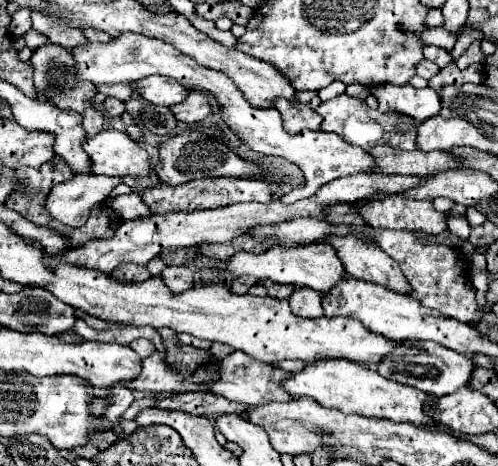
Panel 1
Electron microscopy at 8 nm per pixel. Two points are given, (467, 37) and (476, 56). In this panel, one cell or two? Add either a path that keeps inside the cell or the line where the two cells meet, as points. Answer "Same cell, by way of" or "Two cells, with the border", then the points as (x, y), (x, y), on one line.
Two cells, with the border (455, 61), (458, 60), (465, 53), (465, 50), (475, 40), (481, 40)

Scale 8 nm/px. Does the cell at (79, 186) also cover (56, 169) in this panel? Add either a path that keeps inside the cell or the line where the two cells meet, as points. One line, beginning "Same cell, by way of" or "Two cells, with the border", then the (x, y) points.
Two cells, with the border (52, 219), (45, 208), (45, 198), (47, 198), (56, 185), (65, 183), (65, 180), (73, 179), (75, 174)

